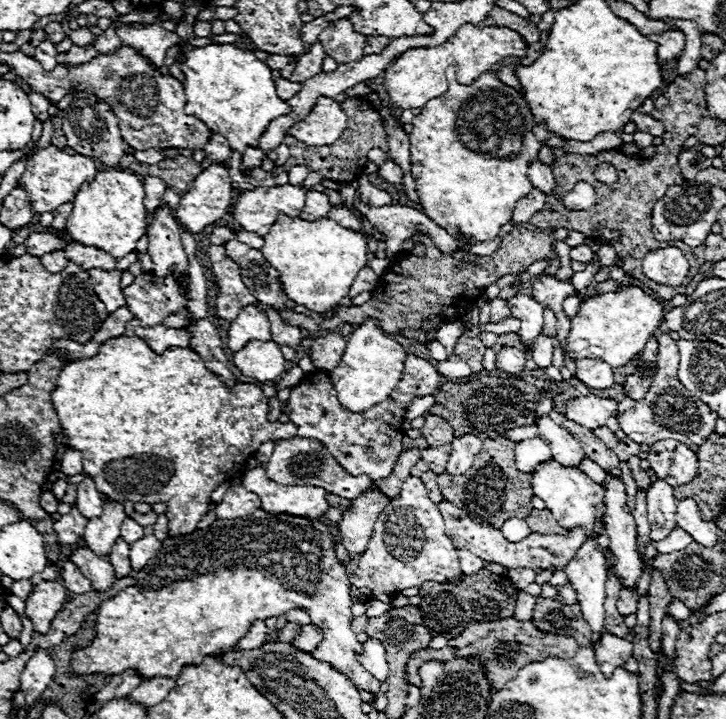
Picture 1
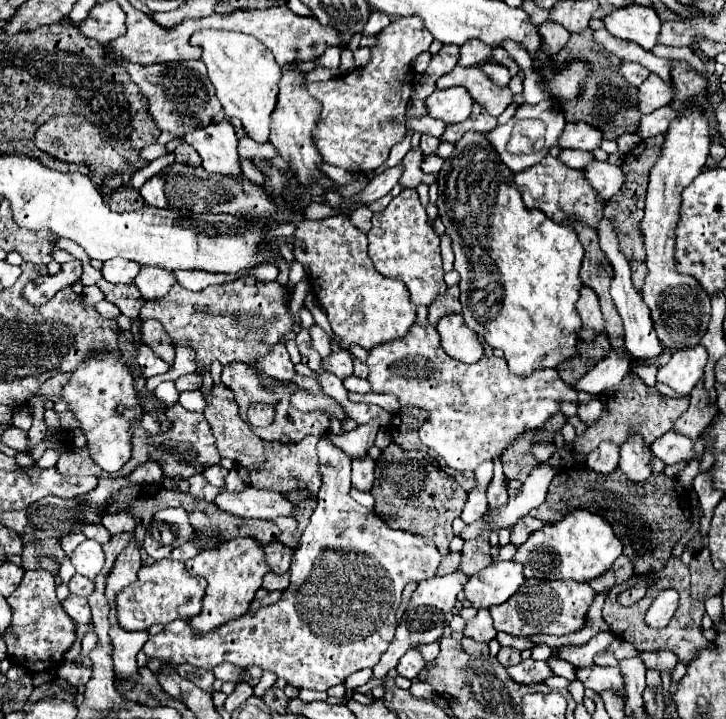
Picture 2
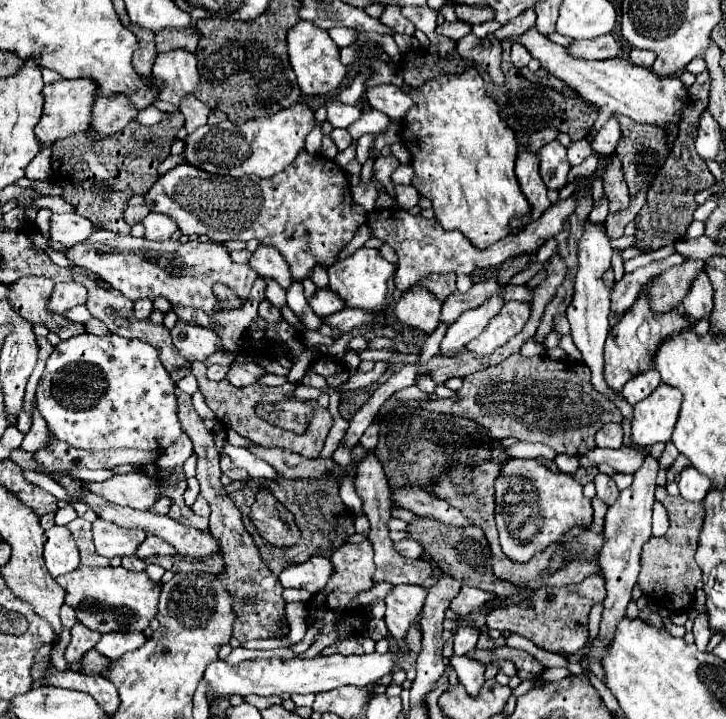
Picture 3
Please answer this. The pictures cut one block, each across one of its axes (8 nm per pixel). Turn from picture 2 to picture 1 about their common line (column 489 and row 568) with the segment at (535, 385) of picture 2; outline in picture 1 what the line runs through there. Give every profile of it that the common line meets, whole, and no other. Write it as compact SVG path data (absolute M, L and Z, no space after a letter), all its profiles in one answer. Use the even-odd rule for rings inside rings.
M410 476L404 480L400 494L394 496L386 504L382 514L378 516L366 552L360 556L358 564L348 566L350 584L354 584L366 596L370 596L370 594L396 594L398 590L404 590L404 588L420 588L428 580L444 584L444 582L452 582L452 580L460 578L460 574L462 574L460 560L458 560L456 548L452 546L450 538L444 534L444 520L440 516L440 510L428 498L424 484L416 476Z

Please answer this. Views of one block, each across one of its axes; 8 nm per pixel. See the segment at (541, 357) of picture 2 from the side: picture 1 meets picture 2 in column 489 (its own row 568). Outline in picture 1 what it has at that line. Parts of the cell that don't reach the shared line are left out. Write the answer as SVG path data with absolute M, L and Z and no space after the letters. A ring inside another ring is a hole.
M254 510L250 516L246 516L244 520L216 520L214 524L210 524L208 528L202 528L202 530L194 530L190 534L184 534L184 536L168 536L166 540L162 540L162 546L158 548L158 554L138 572L132 572L130 574L136 584L122 590L118 596L106 600L98 612L96 612L96 638L90 642L90 646L86 648L78 648L74 650L72 654L72 662L70 662L70 668L76 676L90 676L90 674L102 674L102 676L116 676L116 674L122 674L126 670L134 670L142 680L152 680L152 678L176 678L182 670L182 666L186 664L198 664L202 662L202 658L206 654L210 656L222 656L224 652L228 652L246 632L248 628L256 622L256 620L266 620L270 616L280 616L280 614L286 614L288 610L294 610L294 608L300 608L304 612L310 614L310 620L312 624L316 624L322 632L324 632L324 640L322 644L318 644L318 648L312 652L312 656L316 660L322 660L322 662L328 662L332 668L336 668L338 672L342 672L352 684L354 688L358 690L366 690L370 694L378 694L380 690L380 682L364 670L364 666L356 660L356 654L362 654L364 648L362 644L356 640L356 634L352 632L350 628L350 622L352 622L352 612L350 612L350 606L352 606L352 596L350 596L350 582L348 582L348 576L346 576L346 570L344 566L338 562L338 558L334 556L334 540L328 532L328 526L324 526L322 522L318 520L306 520L306 518L296 518L296 516L284 516L284 514L270 514L270 512L264 512L264 510Z

